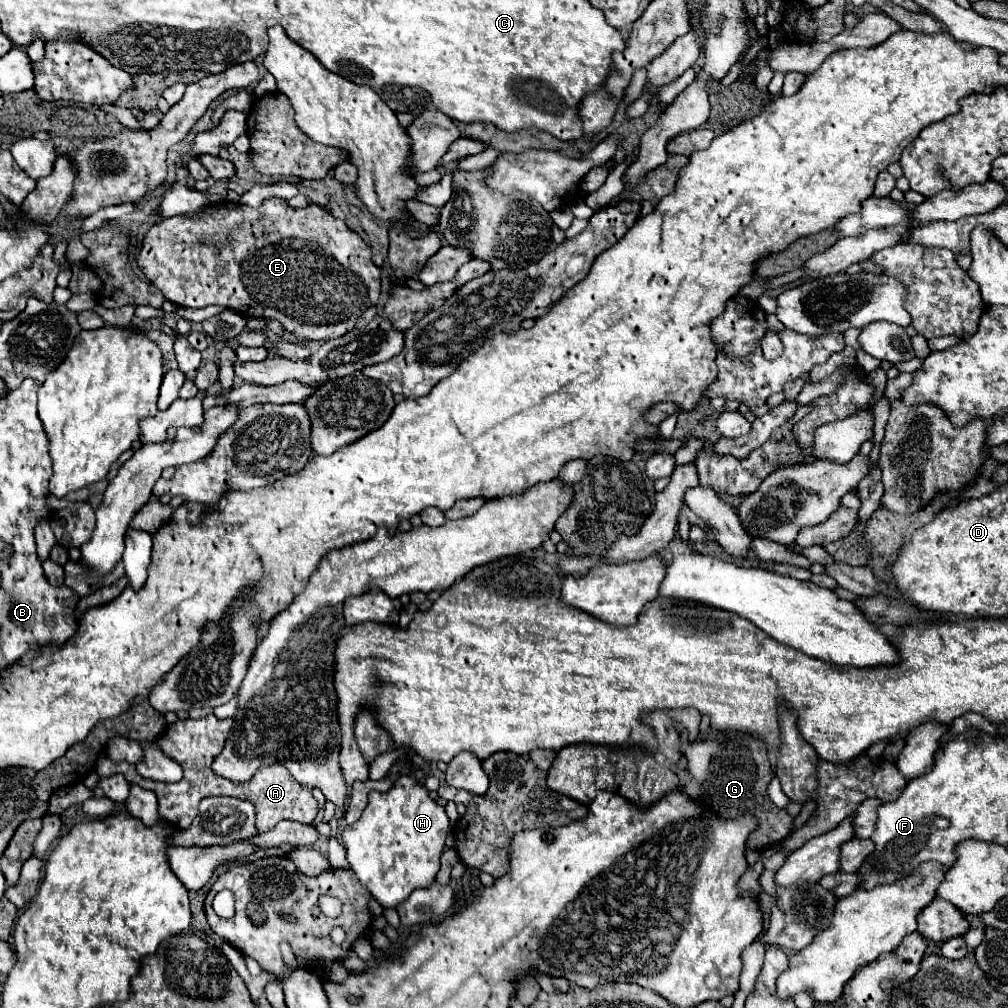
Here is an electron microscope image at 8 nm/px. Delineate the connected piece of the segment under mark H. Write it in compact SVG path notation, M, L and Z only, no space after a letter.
M400 777L400 779L394 783L394 787L392 787L390 791L386 791L386 793L372 791L372 793L368 795L368 799L370 799L370 801L368 801L368 807L364 809L362 817L360 817L354 825L348 825L348 827L344 829L344 833L342 833L342 845L344 845L346 851L348 851L348 863L350 863L350 869L356 873L358 881L360 881L360 883L372 893L372 897L374 897L384 909L396 909L400 903L404 903L404 901L408 899L408 895L410 895L414 889L418 889L418 887L430 887L430 885L434 883L436 873L438 873L438 869L440 869L440 855L442 855L442 851L444 851L444 843L446 843L446 837L448 837L450 821L448 821L448 817L446 817L444 807L438 805L434 799L430 799L428 789L422 787L420 783L416 783L412 777Z

